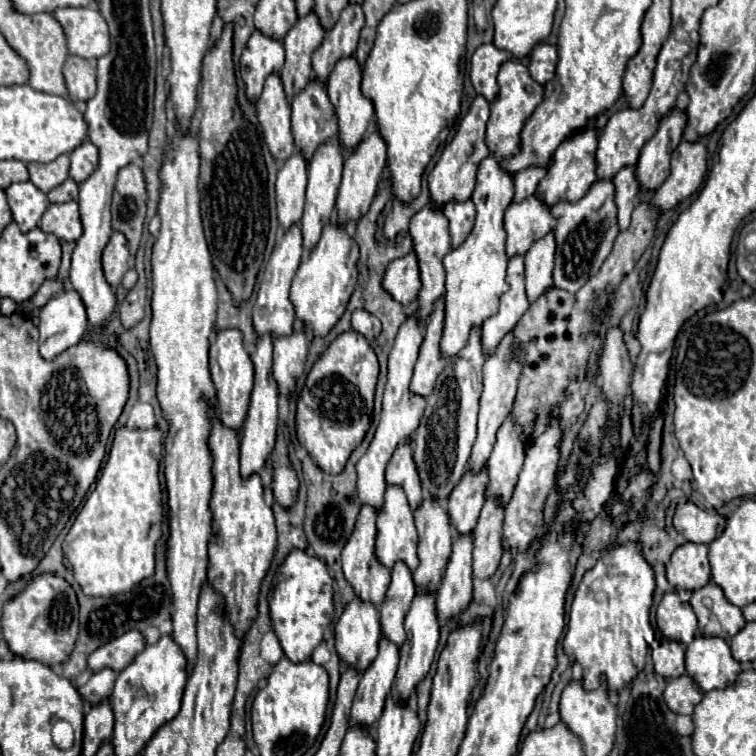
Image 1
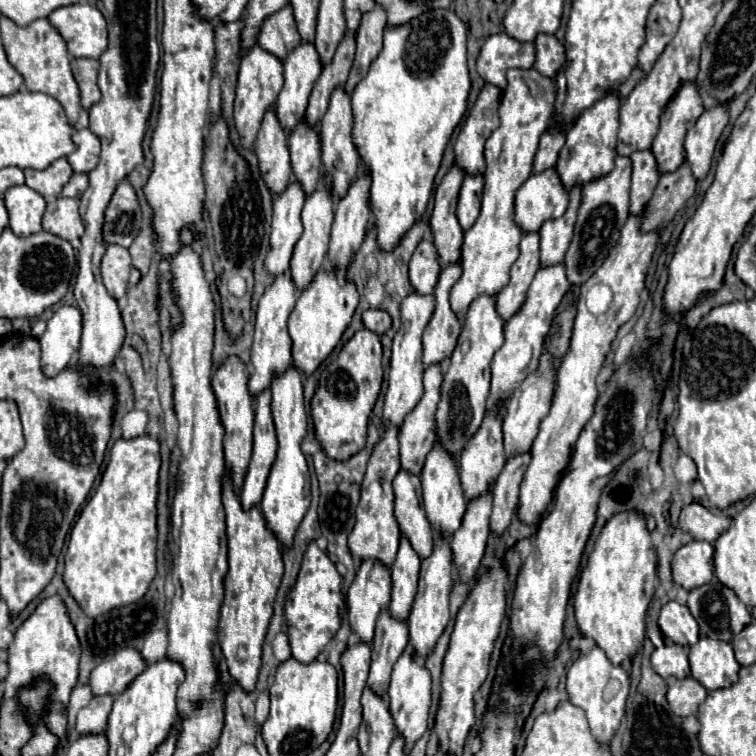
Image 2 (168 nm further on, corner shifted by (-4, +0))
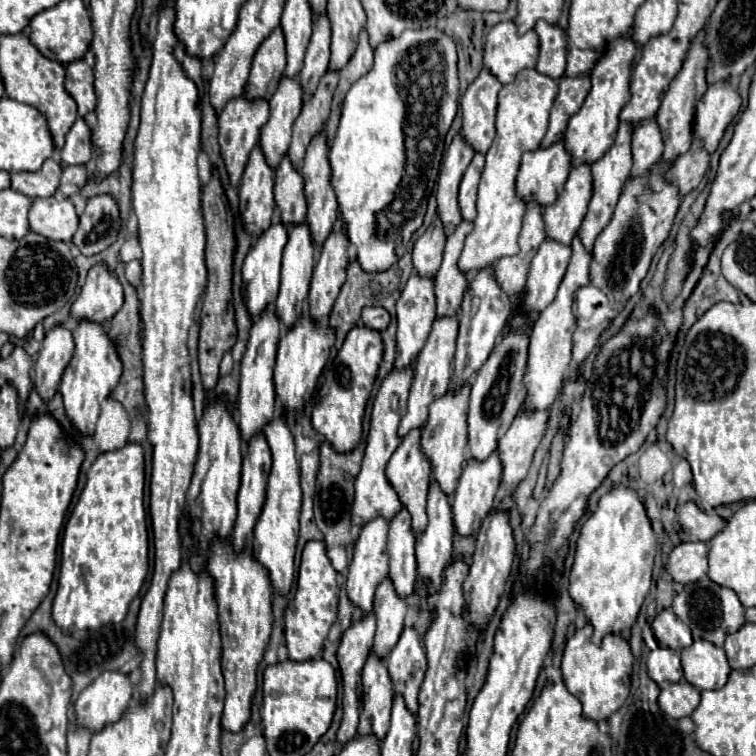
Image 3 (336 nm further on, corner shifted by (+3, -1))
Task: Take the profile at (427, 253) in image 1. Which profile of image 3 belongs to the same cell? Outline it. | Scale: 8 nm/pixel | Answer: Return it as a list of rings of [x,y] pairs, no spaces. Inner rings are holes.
[[[457,133],[453,137],[447,157],[441,165],[439,189],[437,189],[437,205],[439,205],[437,213],[447,229],[457,227],[463,221],[461,211],[459,211],[459,203],[457,203],[457,191],[459,191],[461,177],[463,177],[467,165],[471,163],[473,155],[475,155],[473,147],[469,143],[465,143],[461,133]]]

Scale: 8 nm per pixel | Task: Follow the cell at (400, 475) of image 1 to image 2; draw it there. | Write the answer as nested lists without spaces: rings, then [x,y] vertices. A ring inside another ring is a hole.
[[[440,364],[438,366],[430,366],[424,372],[424,396],[422,400],[416,404],[416,408],[406,416],[402,428],[400,428],[400,468],[412,476],[418,476],[424,468],[424,460],[428,456],[428,452],[434,448],[434,440],[436,440],[436,432],[434,432],[434,412],[436,412],[436,404],[440,400],[440,384],[442,384],[442,374],[440,374]]]

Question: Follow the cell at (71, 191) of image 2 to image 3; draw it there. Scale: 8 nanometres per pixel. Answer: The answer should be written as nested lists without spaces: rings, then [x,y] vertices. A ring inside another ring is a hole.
[[[69,165],[63,169],[59,189],[63,191],[65,197],[69,197],[69,195],[81,191],[85,187],[87,179],[89,179],[89,173],[87,173],[85,165]]]

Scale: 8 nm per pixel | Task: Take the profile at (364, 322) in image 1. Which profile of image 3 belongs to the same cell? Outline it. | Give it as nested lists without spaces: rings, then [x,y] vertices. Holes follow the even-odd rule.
[[[365,307],[363,315],[361,315],[361,321],[367,327],[371,327],[371,329],[383,331],[383,329],[387,329],[391,317],[389,317],[389,313],[387,313],[385,307]]]

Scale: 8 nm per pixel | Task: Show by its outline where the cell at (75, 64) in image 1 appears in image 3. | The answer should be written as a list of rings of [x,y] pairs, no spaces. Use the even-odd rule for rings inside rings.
[[[83,59],[67,65],[65,89],[75,99],[81,117],[85,117],[89,111],[95,111],[97,95],[93,89],[93,69]]]

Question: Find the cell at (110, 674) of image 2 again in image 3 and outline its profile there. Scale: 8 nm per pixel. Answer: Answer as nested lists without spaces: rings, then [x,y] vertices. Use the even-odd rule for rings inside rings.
[[[119,671],[101,673],[89,687],[81,691],[75,707],[75,727],[87,727],[91,733],[113,725],[131,705],[135,687],[129,677]]]

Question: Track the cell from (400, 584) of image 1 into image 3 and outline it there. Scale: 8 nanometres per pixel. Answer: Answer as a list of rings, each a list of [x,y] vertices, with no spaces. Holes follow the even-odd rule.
[[[403,507],[389,527],[389,577],[401,597],[409,597],[417,581],[415,561],[415,533],[411,527],[409,511]]]

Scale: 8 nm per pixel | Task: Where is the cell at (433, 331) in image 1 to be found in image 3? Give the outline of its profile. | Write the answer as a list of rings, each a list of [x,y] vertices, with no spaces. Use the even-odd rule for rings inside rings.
[[[461,221],[453,233],[447,237],[443,265],[435,275],[435,295],[437,295],[437,315],[455,315],[461,307],[461,299],[467,287],[467,275],[459,269],[457,261],[463,249],[467,233],[473,229],[471,221]]]

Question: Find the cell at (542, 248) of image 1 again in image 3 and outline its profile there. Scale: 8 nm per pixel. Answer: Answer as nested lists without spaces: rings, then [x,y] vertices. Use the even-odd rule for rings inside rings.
[[[581,163],[571,169],[569,179],[565,183],[563,193],[557,197],[553,205],[543,209],[547,237],[571,245],[581,221],[585,219],[585,209],[593,197],[593,177],[591,165]]]

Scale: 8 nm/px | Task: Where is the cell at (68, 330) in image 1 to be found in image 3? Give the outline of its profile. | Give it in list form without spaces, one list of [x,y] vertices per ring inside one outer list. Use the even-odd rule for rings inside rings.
[[[57,325],[51,329],[41,345],[41,351],[35,361],[35,389],[43,401],[51,401],[59,389],[65,365],[73,357],[73,335],[67,327]]]

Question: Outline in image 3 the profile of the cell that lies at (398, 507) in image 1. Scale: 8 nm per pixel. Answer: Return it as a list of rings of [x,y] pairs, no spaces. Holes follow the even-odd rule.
[[[423,427],[411,429],[403,437],[403,443],[395,449],[395,453],[391,455],[389,465],[387,465],[387,479],[391,481],[391,485],[399,493],[399,499],[401,499],[403,507],[409,509],[409,513],[413,517],[413,529],[415,529],[417,535],[421,535],[425,525],[427,525],[425,501],[427,501],[429,483],[431,483],[431,463],[429,463],[429,457],[425,457],[425,453],[421,451],[421,433],[423,433]]]

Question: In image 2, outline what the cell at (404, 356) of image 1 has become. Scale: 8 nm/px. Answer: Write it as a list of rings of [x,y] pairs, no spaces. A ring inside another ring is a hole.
[[[408,294],[402,302],[402,326],[398,330],[398,334],[394,336],[394,344],[392,344],[392,362],[390,362],[390,386],[384,398],[384,414],[382,414],[382,422],[384,426],[394,426],[400,428],[404,422],[404,416],[408,416],[408,412],[412,412],[412,408],[416,408],[418,400],[424,394],[422,388],[422,332],[430,320],[434,312],[434,296],[420,296],[420,294]]]

